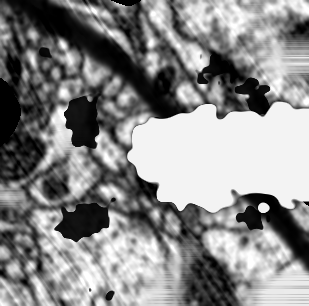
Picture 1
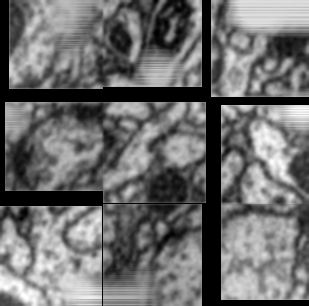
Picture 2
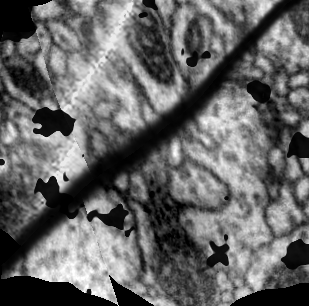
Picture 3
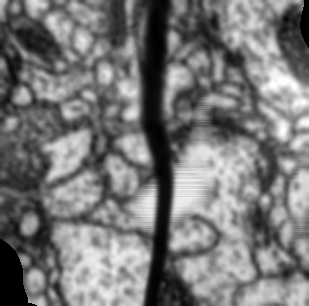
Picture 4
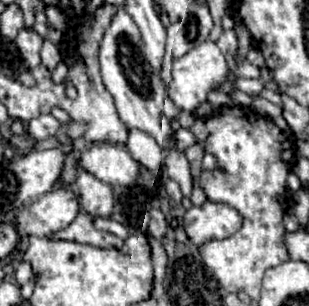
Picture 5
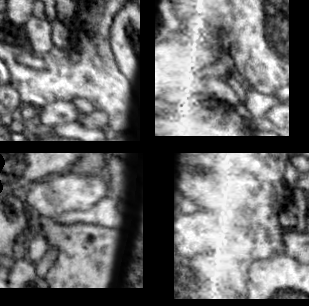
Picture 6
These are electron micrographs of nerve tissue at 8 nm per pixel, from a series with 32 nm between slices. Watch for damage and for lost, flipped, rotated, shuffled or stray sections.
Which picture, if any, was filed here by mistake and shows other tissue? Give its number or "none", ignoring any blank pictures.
none

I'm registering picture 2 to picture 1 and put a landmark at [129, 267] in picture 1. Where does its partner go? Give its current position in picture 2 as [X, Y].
[186, 282]

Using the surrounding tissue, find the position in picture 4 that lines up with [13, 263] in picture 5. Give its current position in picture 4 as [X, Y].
[42, 247]

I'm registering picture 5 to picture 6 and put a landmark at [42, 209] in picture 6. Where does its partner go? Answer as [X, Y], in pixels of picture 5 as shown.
[32, 230]

